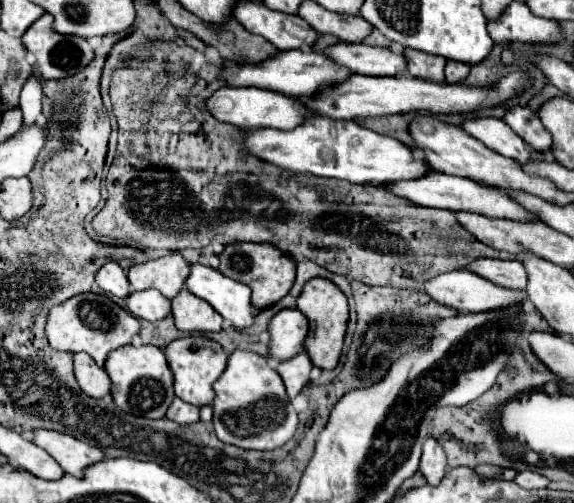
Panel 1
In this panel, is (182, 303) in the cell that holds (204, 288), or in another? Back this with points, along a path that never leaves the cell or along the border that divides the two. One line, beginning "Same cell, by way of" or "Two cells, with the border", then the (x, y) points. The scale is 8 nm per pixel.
Two cells, with the border (184, 287), (191, 294), (206, 300), (219, 312), (226, 323)

